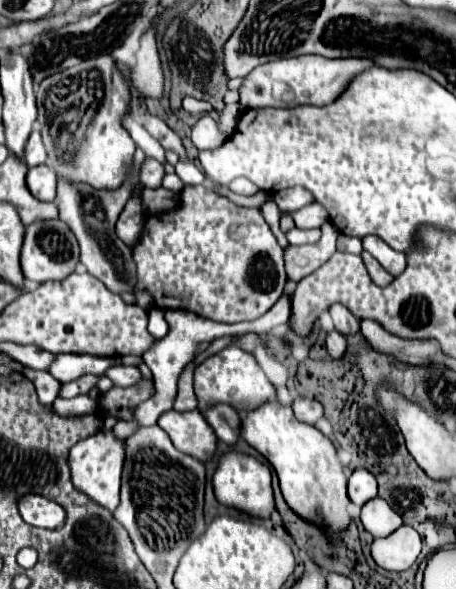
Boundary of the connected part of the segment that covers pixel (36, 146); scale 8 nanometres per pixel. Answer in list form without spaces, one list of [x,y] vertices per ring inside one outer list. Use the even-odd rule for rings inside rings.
[[[37,128],[31,132],[31,138],[25,146],[25,162],[27,166],[37,166],[37,164],[45,164],[45,148],[43,148],[43,142],[41,142],[41,132],[37,132]]]

